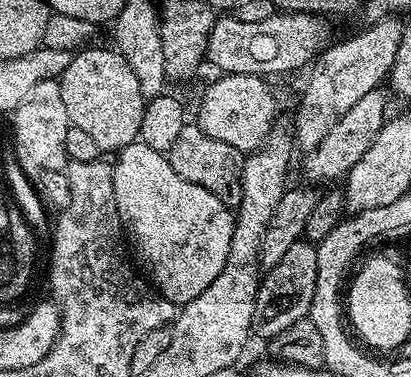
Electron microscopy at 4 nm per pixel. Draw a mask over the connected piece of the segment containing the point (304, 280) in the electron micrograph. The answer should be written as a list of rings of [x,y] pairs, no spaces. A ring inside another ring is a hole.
[[[308,241],[291,245],[279,263],[262,274],[255,297],[252,334],[268,341],[283,333],[283,329],[295,325],[295,321],[306,318],[315,301],[315,277],[319,277],[316,246]]]

